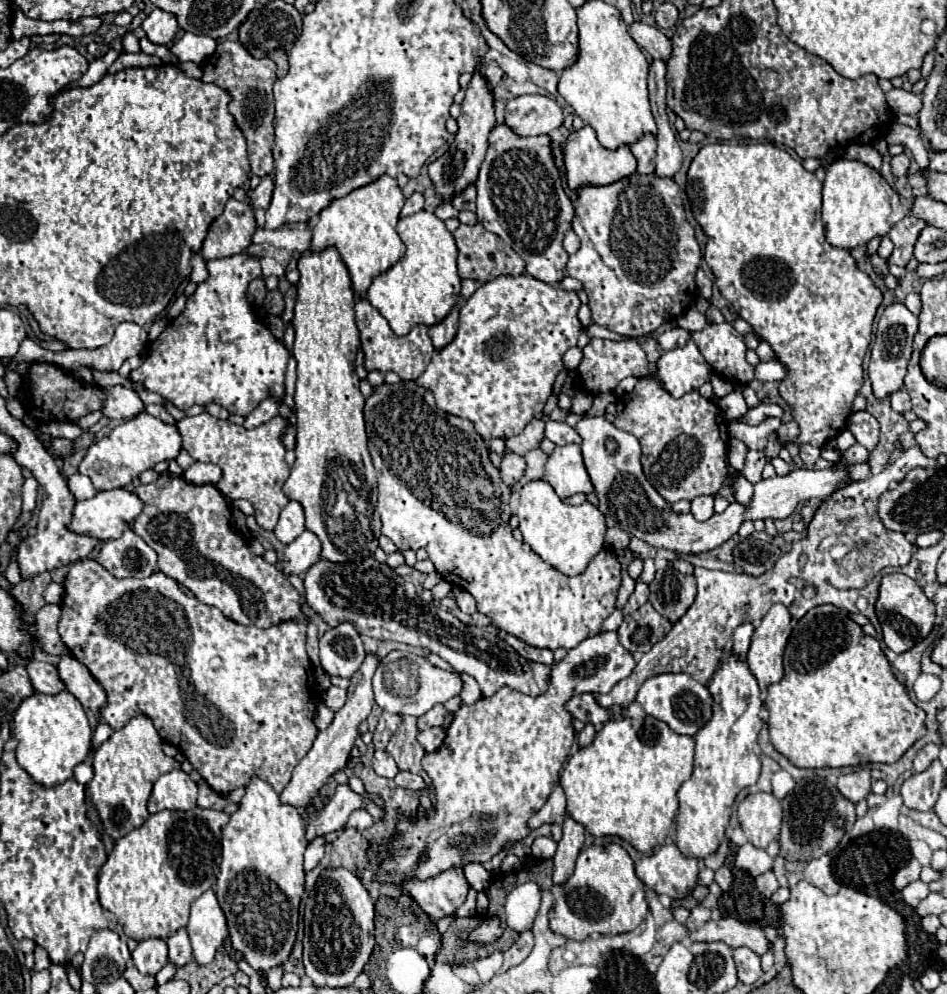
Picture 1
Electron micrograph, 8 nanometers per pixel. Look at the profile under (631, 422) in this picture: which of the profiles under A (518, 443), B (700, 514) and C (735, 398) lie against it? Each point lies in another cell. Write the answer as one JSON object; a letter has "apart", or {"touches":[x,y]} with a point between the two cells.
{"A":"apart","B":{"touches":[702,494]},"C":{"touches":[721,412]}}

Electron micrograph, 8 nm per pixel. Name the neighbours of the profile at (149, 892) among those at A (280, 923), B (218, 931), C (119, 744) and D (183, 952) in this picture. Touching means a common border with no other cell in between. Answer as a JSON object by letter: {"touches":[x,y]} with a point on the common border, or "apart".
{"A":{"touches":[221,850]},"B":{"touches":[194,900]},"C":{"touches":[133,828]},"D":{"touches":[175,930]}}

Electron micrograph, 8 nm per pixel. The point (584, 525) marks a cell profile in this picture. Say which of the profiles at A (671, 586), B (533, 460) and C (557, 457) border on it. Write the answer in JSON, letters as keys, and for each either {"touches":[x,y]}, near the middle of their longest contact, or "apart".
{"A":"apart","B":{"touches":[532,480]},"C":{"touches":[552,488]}}

